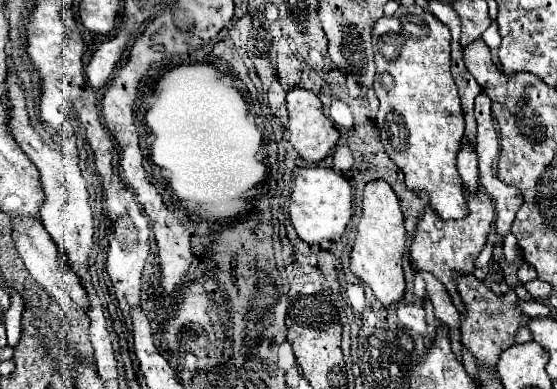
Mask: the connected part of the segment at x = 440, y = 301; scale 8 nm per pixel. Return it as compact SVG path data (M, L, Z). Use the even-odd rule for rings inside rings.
M418 271L424 281L426 281L426 293L434 305L434 315L436 319L440 319L446 327L448 327L448 337L452 343L452 351L458 355L458 359L462 359L460 355L460 315L458 309L452 305L452 299L448 295L448 291L442 287L442 283L438 283L438 279L434 279L434 275L426 273L426 271Z

